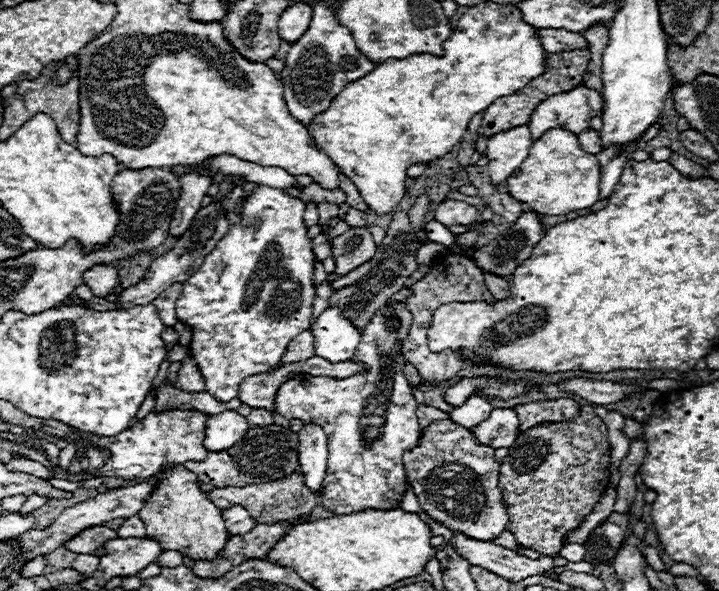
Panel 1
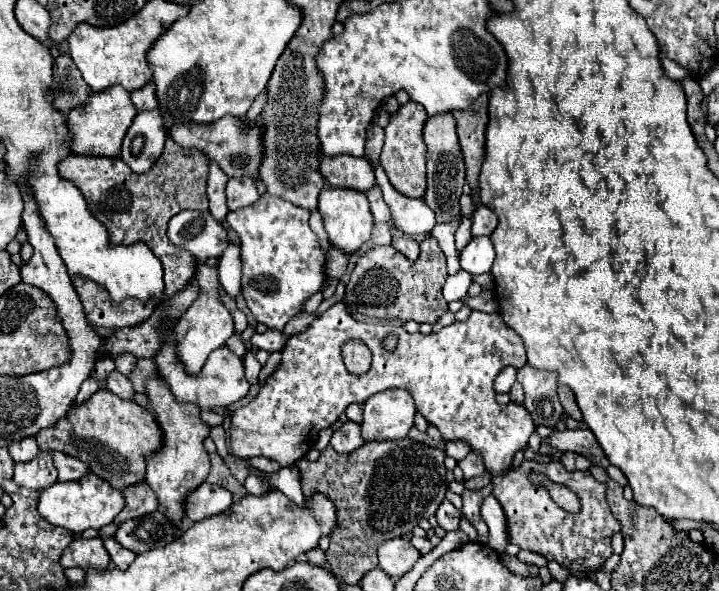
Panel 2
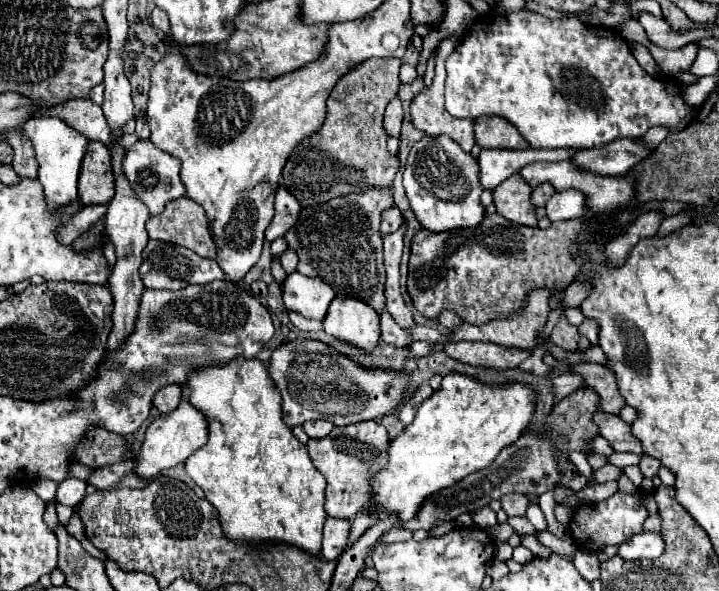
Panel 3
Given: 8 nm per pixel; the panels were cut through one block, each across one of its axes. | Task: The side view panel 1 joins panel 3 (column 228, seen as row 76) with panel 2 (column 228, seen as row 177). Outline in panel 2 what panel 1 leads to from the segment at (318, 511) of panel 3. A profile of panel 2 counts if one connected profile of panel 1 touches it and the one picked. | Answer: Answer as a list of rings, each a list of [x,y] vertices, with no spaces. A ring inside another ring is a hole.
[[[170,316],[162,318],[162,328],[160,330],[164,332],[164,340],[160,344],[160,350],[154,356],[154,368],[156,368],[158,376],[166,380],[166,384],[168,384],[170,392],[174,394],[174,398],[178,402],[196,404],[200,410],[208,410],[208,412],[212,408],[216,408],[216,406],[234,404],[240,398],[244,398],[248,394],[248,388],[250,388],[250,384],[248,384],[248,380],[244,376],[244,362],[238,356],[234,356],[234,352],[230,352],[230,348],[220,346],[218,350],[214,350],[208,356],[206,364],[202,366],[202,372],[198,372],[198,374],[186,372],[184,364],[176,356],[176,346],[178,346],[176,340],[174,340],[174,324],[176,322],[178,320],[174,320]]]

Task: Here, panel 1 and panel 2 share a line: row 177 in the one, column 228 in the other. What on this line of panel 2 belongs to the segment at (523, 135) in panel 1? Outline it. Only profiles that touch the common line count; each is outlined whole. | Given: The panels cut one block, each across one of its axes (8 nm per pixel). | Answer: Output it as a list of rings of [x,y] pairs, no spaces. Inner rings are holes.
[[[200,484],[200,488],[196,488],[188,500],[186,500],[186,516],[192,522],[210,518],[210,516],[218,516],[222,512],[226,512],[226,508],[232,506],[232,494],[226,492],[226,488],[216,486],[216,484]]]

